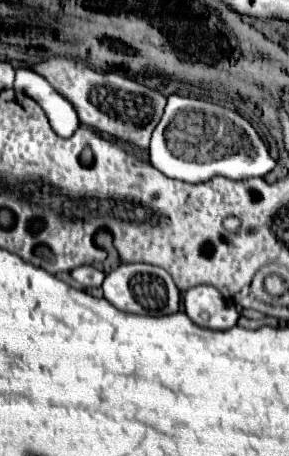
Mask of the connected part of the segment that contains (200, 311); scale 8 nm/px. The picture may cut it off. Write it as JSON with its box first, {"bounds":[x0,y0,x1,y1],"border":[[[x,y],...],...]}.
{"bounds":[183,285,239,329],"border":[[[209,285],[189,289],[183,297],[183,307],[189,319],[205,329],[231,329],[239,319],[235,305]]]}

